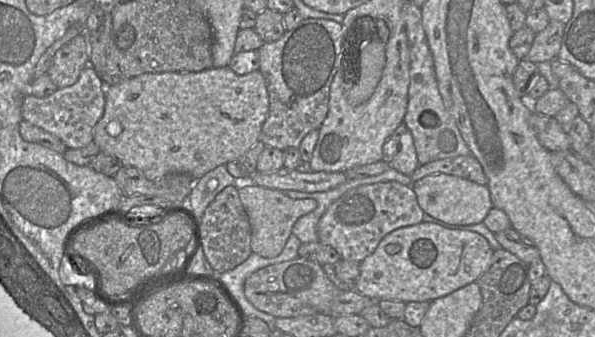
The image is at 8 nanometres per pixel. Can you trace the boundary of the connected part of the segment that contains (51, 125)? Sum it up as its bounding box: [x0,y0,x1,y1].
[21,65,104,149]

